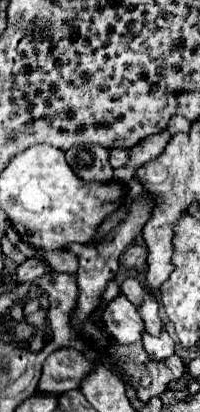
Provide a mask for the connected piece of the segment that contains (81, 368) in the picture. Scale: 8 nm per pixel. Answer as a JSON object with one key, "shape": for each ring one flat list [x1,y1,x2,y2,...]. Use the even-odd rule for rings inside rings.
{"shape":[[57,349,45,359,37,389,43,393,77,389,87,371,91,371,91,361,87,361,77,349]]}

